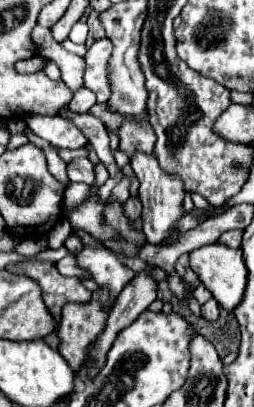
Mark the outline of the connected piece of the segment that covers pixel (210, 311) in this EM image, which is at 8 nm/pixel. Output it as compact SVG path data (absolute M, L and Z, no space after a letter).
M209 299L203 307L201 307L201 313L207 321L217 321L219 319L219 303L215 299Z

